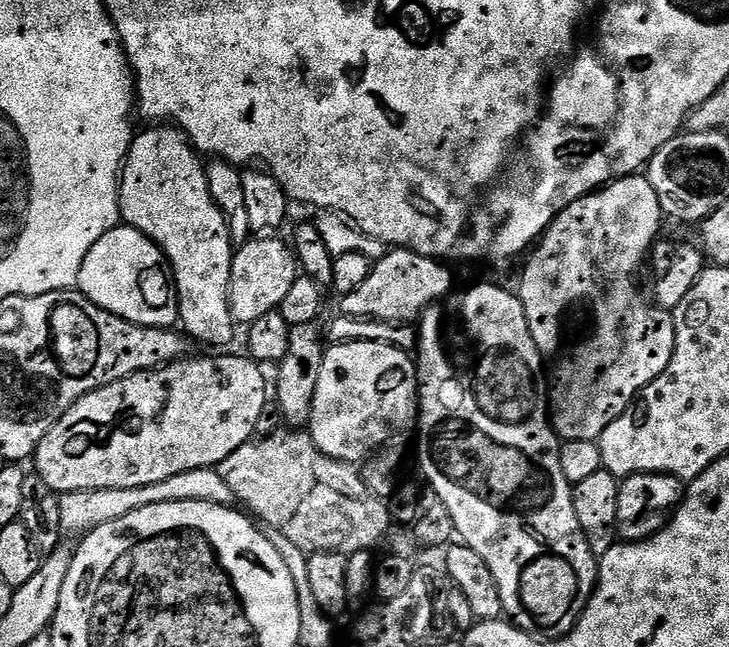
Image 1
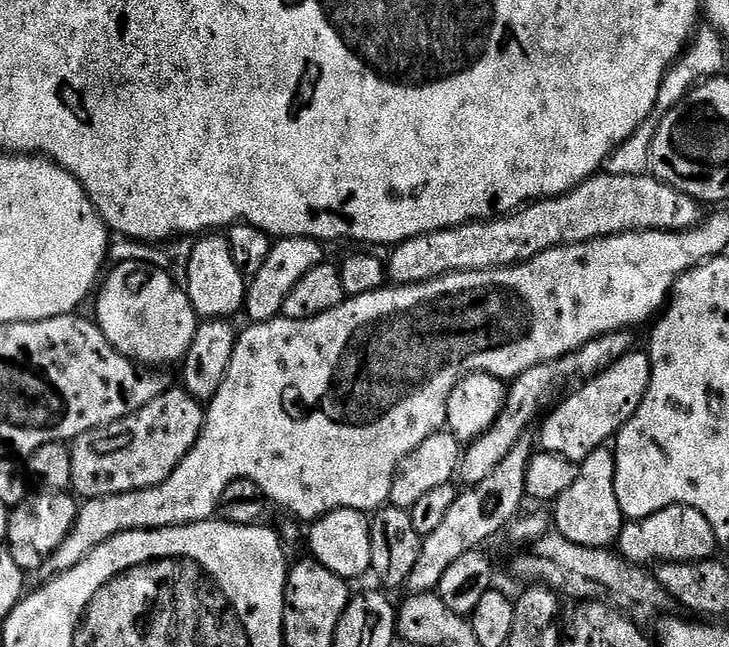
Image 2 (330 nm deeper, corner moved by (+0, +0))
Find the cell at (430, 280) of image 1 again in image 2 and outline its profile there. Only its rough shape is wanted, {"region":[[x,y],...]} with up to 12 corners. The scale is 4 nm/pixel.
{"region":[[597,174],[511,214],[403,240],[396,286],[523,264],[623,232],[681,232],[701,201]]}

